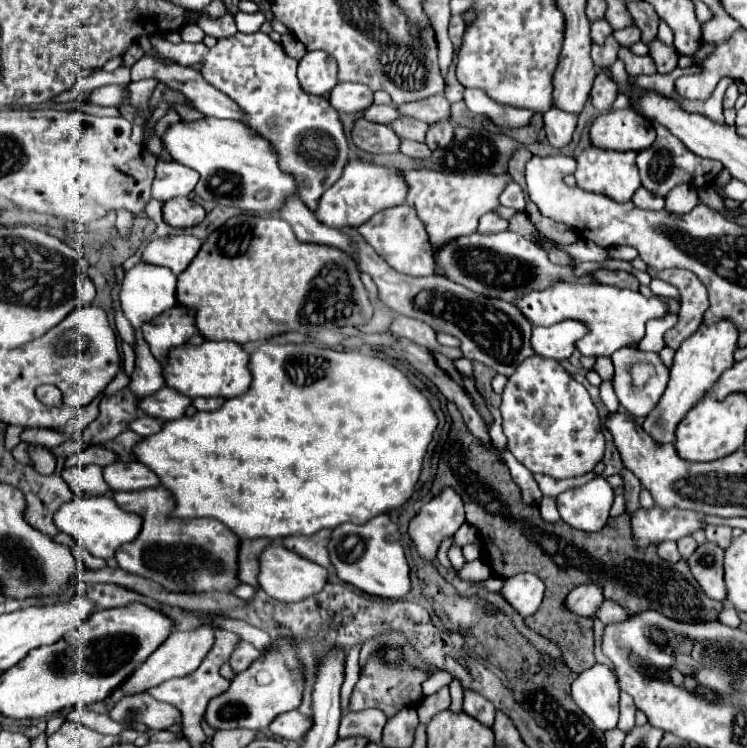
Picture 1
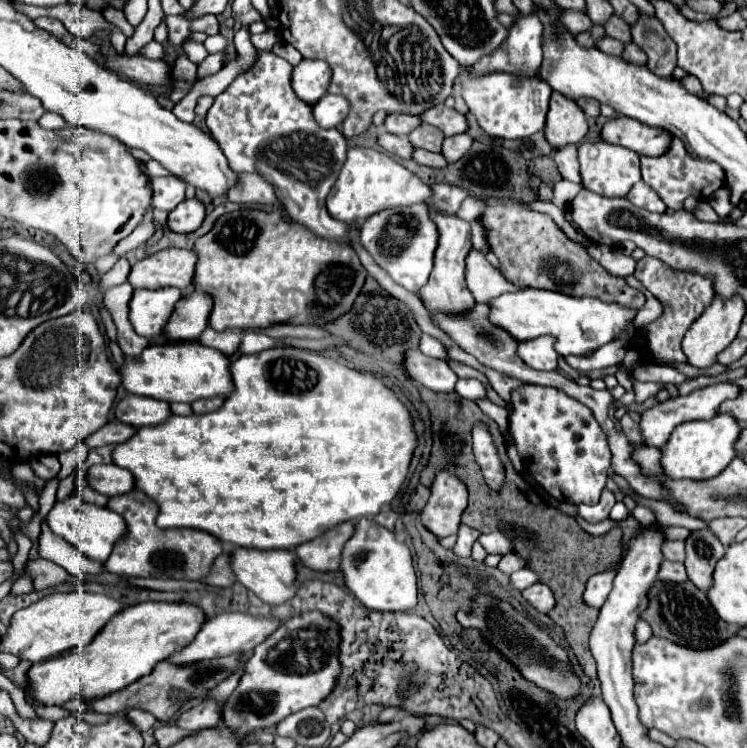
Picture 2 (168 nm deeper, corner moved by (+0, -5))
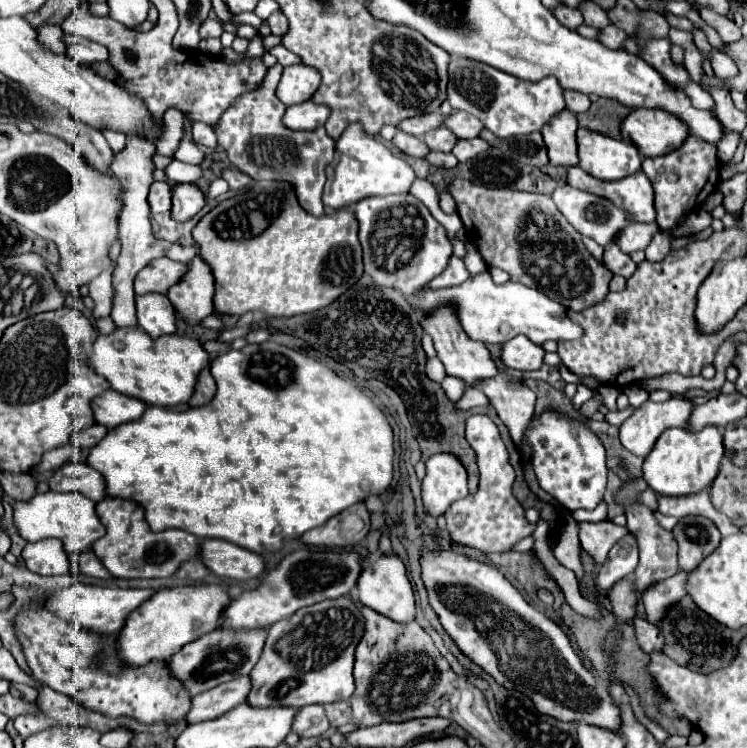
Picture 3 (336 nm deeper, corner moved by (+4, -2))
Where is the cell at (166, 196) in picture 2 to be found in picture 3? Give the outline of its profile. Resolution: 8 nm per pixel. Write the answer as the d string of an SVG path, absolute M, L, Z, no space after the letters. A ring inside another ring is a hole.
M152 182L148 202L150 202L152 214L168 212L172 206L172 186L168 182Z

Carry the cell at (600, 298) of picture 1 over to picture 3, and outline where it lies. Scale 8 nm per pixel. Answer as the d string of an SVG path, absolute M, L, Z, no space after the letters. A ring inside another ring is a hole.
M480 274L474 278L468 278L464 284L444 290L422 290L418 296L410 298L410 304L416 312L430 312L438 304L452 302L458 308L458 318L462 328L468 332L472 340L480 340L484 344L504 344L506 340L524 334L536 344L544 344L546 340L576 340L584 336L584 328L570 320L568 310L558 304L556 300L550 300L542 292L536 292L534 288L526 288L524 284L506 282L502 286L496 286L490 278L490 274Z

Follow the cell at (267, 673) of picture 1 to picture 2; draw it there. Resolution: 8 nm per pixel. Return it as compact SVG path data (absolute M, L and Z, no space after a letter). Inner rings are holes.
M304 611L284 621L274 635L254 647L238 687L226 699L224 725L242 727L242 731L266 729L304 707L322 703L334 691L342 673L338 655L340 625L322 611Z

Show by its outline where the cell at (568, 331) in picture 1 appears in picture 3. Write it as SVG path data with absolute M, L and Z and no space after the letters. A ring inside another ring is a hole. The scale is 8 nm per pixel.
M514 336L502 346L502 362L514 370L538 370L544 364L544 348L526 340L526 336Z

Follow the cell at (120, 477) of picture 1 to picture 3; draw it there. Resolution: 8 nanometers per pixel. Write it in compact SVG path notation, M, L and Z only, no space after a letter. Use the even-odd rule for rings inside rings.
M68 462L50 478L50 490L54 492L80 492L82 496L100 502L106 496L106 480L88 464Z

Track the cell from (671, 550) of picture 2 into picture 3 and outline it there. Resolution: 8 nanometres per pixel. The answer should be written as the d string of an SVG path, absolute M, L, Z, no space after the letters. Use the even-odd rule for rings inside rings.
M636 480L634 484L632 482L626 482L622 492L616 496L616 500L620 504L626 506L626 518L628 518L628 524L626 528L636 536L638 540L638 548L640 548L640 564L634 572L634 578L636 578L636 586L638 590L642 592L646 586L658 582L658 580L664 580L668 576L672 576L676 570L678 570L678 558L676 558L676 552L678 552L678 544L674 540L674 534L664 530L652 516L652 510L646 508L646 506L640 506L640 504L634 504L636 500L636 494L640 490L646 490L648 484L644 480Z

